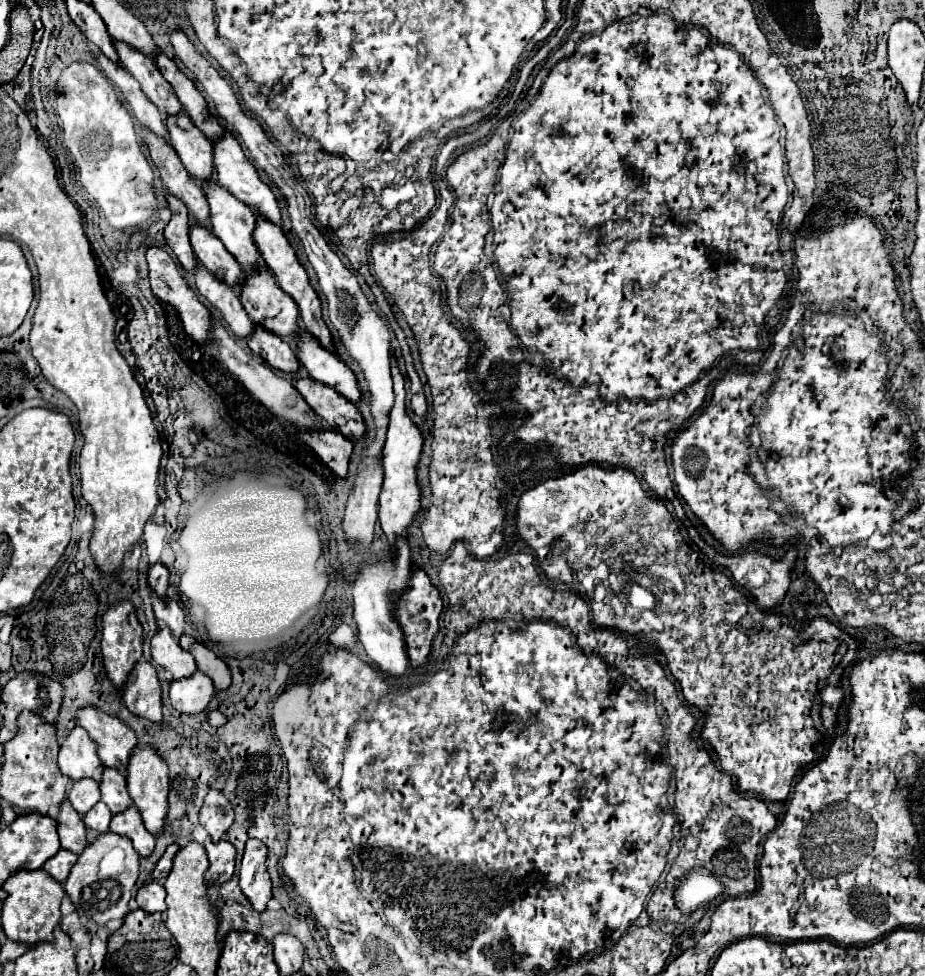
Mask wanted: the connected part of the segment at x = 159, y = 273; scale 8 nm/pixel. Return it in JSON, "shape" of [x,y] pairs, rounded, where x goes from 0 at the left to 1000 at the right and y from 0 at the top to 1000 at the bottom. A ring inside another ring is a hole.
{"shape":[[[163,252],[157,258],[157,264],[159,264],[159,270],[161,270],[161,285],[163,285],[165,301],[172,307],[185,311],[194,320],[194,324],[198,328],[198,334],[200,334],[204,344],[209,344],[213,350],[222,350],[224,342],[226,342],[226,336],[228,336],[228,322],[226,322],[224,314],[215,307],[215,303],[209,299],[209,295],[200,289],[200,285],[191,277],[191,270],[185,266],[185,262],[178,256],[174,256],[170,252]]]}

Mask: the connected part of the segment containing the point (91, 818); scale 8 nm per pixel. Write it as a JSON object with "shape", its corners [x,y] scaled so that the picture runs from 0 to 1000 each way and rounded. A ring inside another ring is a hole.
{"shape":[[[105,822],[92,836],[90,842],[94,848],[101,848],[105,852],[116,852],[118,850],[118,842],[120,842],[120,832],[116,830],[116,826],[111,826],[111,822]]]}

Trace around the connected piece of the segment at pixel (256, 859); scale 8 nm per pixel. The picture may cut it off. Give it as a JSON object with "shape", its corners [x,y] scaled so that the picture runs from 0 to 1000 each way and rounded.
{"shape":[[[269,861],[261,883],[258,908],[278,934],[284,934],[293,922],[293,900],[286,881],[289,867],[282,861]]]}

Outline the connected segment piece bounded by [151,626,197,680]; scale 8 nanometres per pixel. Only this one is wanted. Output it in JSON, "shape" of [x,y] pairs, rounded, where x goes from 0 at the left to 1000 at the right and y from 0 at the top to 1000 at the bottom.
{"shape":[[[181,641],[170,645],[170,650],[163,654],[163,672],[174,684],[185,689],[187,697],[202,695],[213,684],[206,670],[191,662],[191,654],[185,650],[185,645],[181,645]]]}

